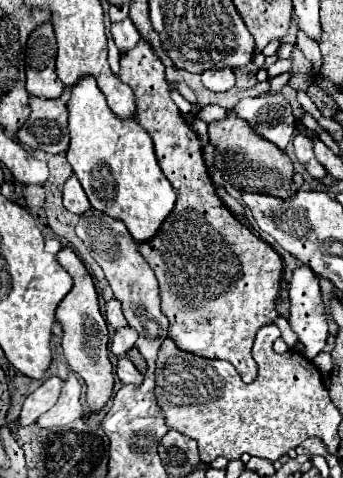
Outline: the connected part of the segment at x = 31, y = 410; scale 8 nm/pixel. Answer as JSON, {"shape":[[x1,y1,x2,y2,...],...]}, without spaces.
{"shape":[[50,376,46,378,26,400,20,412,20,424,28,426,32,422,36,422,46,410,50,410,58,396,60,396,60,388,62,388,62,380,58,376]]}

